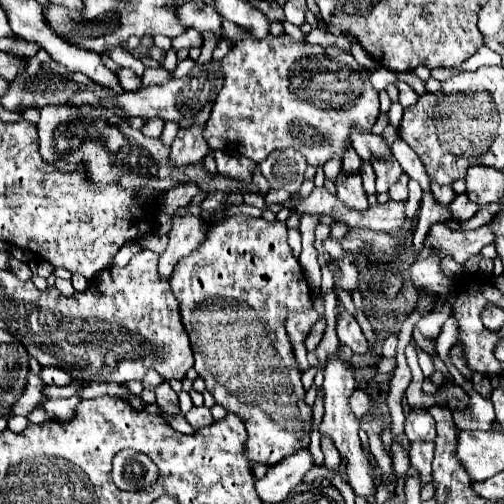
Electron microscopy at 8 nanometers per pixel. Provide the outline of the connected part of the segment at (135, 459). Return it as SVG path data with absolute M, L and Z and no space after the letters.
M120 451L114 457L112 477L114 477L114 485L118 489L138 491L158 479L158 469L144 453Z

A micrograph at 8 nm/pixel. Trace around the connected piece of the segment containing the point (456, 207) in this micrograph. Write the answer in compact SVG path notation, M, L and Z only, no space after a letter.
M464 193L462 195L458 195L452 203L450 203L450 209L452 209L452 213L458 217L458 221L468 221L468 219L472 219L476 213L478 213L478 205L474 205Z

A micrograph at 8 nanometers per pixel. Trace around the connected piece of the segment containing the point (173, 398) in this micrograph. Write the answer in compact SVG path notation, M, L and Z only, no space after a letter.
M164 381L162 385L156 387L156 405L160 407L160 415L178 415L178 395L172 391L172 387Z

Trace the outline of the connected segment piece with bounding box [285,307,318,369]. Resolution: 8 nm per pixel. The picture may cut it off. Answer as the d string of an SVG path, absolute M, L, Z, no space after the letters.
M312 307L312 309L289 313L288 321L285 323L286 331L290 335L290 341L294 345L294 357L296 357L298 365L300 365L300 369L310 369L312 367L308 363L308 359L306 359L308 351L306 351L304 341L310 335L312 327L316 325L316 321L318 321L318 313Z

